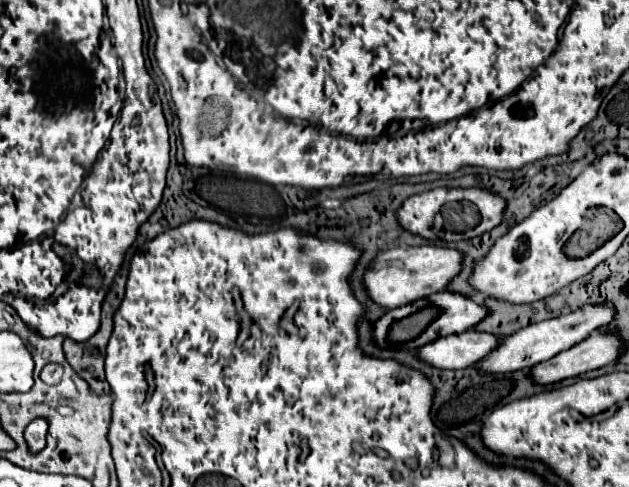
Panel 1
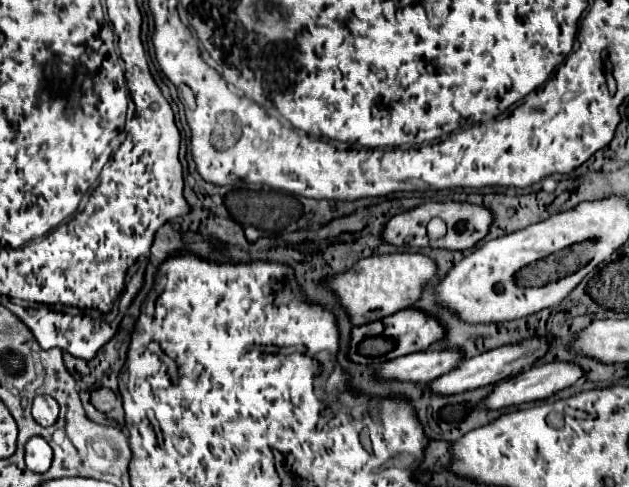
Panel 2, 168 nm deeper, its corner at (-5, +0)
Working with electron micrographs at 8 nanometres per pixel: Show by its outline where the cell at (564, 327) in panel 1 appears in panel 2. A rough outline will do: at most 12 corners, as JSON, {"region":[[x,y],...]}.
{"region":[[545,338],[459,362],[429,390],[453,396],[519,374],[547,352]]}

